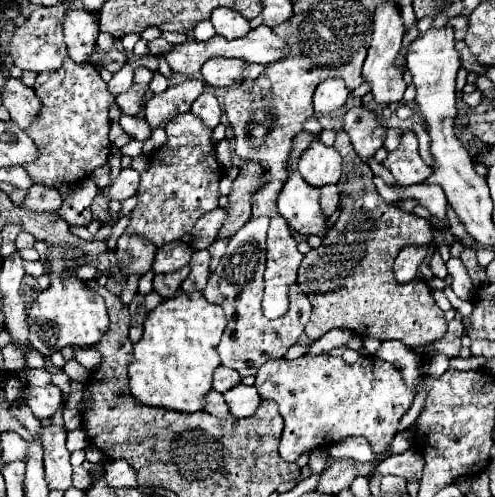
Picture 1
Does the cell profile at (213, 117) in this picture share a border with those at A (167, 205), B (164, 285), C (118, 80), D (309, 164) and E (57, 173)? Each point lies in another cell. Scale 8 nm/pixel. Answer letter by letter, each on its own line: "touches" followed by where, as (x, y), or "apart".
A: touches (201, 120)
B: apart
C: apart
D: apart
E: apart

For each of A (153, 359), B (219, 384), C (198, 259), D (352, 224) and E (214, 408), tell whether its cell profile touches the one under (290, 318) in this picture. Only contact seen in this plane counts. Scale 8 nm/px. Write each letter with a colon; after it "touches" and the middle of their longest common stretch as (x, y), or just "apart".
A: touches (225, 325)
B: touches (232, 369)
C: touches (206, 282)
D: touches (308, 301)
E: apart

